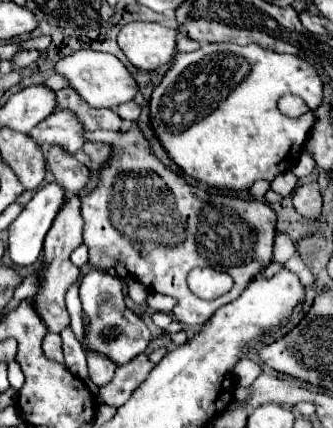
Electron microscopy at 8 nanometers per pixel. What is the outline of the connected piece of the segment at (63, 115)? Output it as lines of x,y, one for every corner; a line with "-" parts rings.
57,109
45,121
35,125
31,129
29,137
37,145
41,145
43,151
57,145
57,147
65,149
67,153
75,153
77,149
83,147
81,133
83,133
81,123
77,123
77,119
73,119
73,115
69,115
69,111

